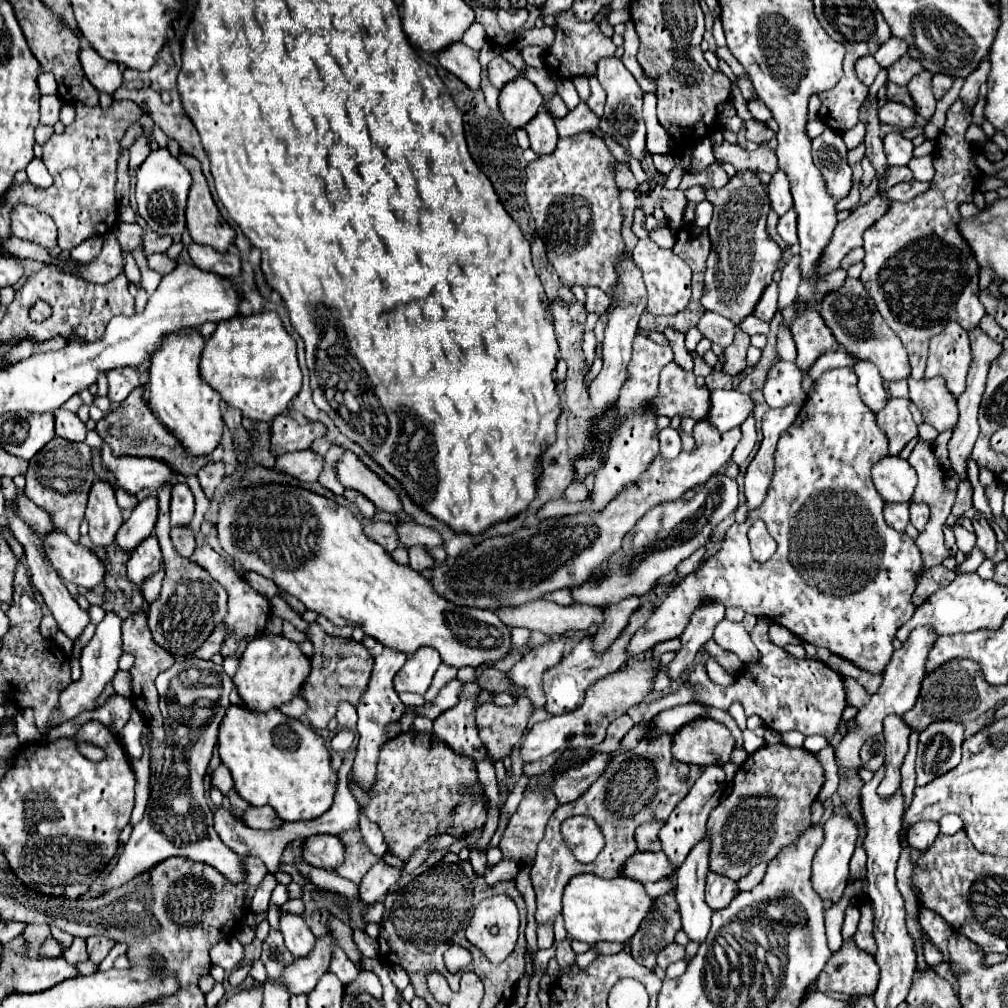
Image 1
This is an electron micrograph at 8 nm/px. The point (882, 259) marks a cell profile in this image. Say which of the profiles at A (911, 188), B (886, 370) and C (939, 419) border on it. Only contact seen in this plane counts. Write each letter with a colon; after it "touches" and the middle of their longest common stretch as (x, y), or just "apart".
A: touches (913, 197)
B: touches (887, 324)
C: touches (916, 378)

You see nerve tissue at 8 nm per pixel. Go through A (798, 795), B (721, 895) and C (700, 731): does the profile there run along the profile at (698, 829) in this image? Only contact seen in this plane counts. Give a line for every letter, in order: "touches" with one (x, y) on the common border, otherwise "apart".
A: touches (709, 815)
B: apart
C: touches (711, 765)

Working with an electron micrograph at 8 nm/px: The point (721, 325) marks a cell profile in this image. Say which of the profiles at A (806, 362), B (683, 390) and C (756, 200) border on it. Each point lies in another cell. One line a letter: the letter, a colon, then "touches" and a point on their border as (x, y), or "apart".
A: apart
B: apart
C: touches (723, 316)

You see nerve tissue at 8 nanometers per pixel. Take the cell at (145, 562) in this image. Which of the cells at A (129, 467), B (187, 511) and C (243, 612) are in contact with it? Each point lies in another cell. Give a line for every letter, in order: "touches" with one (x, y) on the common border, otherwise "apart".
A: apart
B: apart
C: apart

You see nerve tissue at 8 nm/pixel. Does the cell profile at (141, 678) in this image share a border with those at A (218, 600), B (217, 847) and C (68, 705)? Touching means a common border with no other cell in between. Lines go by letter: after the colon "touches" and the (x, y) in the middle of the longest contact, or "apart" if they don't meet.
A: touches (155, 640)
B: touches (160, 700)
C: touches (121, 637)

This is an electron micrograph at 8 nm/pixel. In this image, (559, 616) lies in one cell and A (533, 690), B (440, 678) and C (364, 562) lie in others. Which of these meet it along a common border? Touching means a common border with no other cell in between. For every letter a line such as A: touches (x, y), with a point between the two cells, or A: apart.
A: touches (557, 634)
B: apart
C: touches (498, 617)

